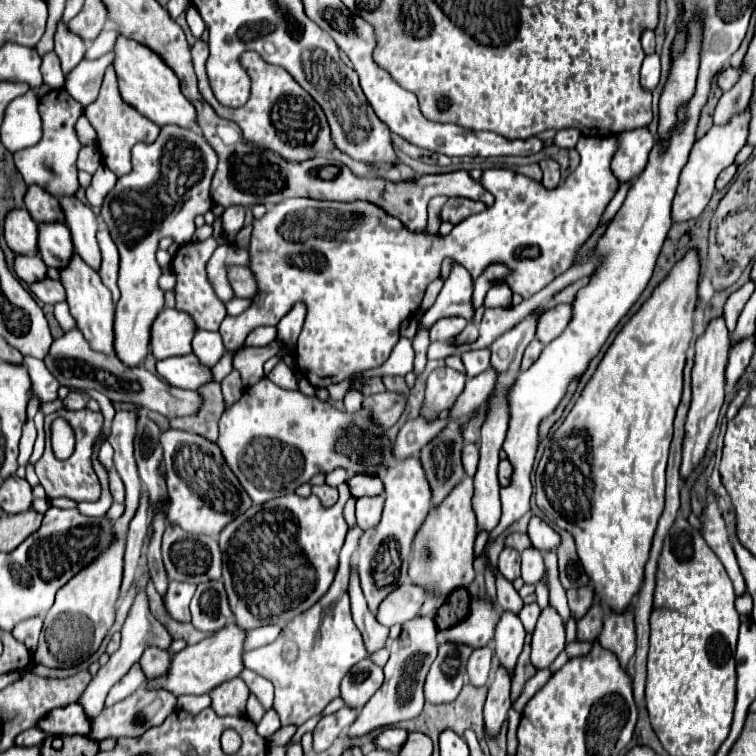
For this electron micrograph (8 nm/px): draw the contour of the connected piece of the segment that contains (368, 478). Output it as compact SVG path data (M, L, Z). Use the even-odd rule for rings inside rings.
M357 473L353 479L347 481L351 487L351 495L355 497L363 497L363 495L383 495L385 487L379 475L371 475L371 473Z

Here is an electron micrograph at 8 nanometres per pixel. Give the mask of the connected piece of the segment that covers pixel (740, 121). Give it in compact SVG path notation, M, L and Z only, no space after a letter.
M749 111L733 117L729 125L723 125L723 127L713 125L705 137L697 139L697 143L693 145L693 151L689 155L689 161L681 171L677 195L673 199L673 213L671 215L673 215L675 223L697 219L705 211L705 207L711 201L711 195L715 191L717 175L735 161L735 155L745 145L745 139L747 139L747 133L749 133L747 125L749 125Z

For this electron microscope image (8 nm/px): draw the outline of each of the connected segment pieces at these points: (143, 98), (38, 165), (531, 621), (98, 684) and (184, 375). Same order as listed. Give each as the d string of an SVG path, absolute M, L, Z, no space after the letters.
M119 37L115 43L115 71L119 77L119 91L125 103L135 107L141 115L151 119L155 125L177 125L193 129L197 121L197 109L193 103L181 93L179 77L173 73L173 69L147 45L141 45L133 39Z
M51 89L39 101L39 115L43 119L43 137L37 145L17 151L13 155L15 165L27 185L39 185L55 197L75 195L75 191L79 189L75 159L81 149L81 143L79 143L77 131L75 131L75 123L83 115L83 107L65 89Z
M525 603L523 609L519 611L519 619L523 621L523 627L527 633L531 633L535 629L535 623L537 623L537 617L539 617L539 605L537 603Z
M143 551L143 565L141 565L139 577L135 579L137 595L135 595L135 601L133 601L133 605L131 605L131 609L129 609L127 621L125 621L125 625L123 625L123 629L121 629L121 635L123 635L123 637L121 637L121 647L119 647L119 651L115 651L115 653L111 655L109 663L99 669L99 673L93 677L93 681L89 683L89 687L85 689L85 693L83 693L81 699L79 699L79 703L85 707L85 713L89 713L91 719L101 713L103 701L105 701L109 689L111 689L135 663L139 663L139 659L141 659L141 655L143 655L143 651L145 651L147 647L167 649L169 643L171 643L171 635L169 635L167 629L153 617L153 613L151 613L151 609L149 609L149 599L147 599L147 593L145 593L145 587L147 587L149 581L151 581L151 575L149 575L147 561L145 561L145 551Z
M183 355L183 357L169 357L157 363L159 375L181 389L199 389L213 379L211 367L203 365L197 355Z

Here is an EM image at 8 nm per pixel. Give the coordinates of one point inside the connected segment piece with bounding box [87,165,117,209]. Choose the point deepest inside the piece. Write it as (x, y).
(103, 179)

